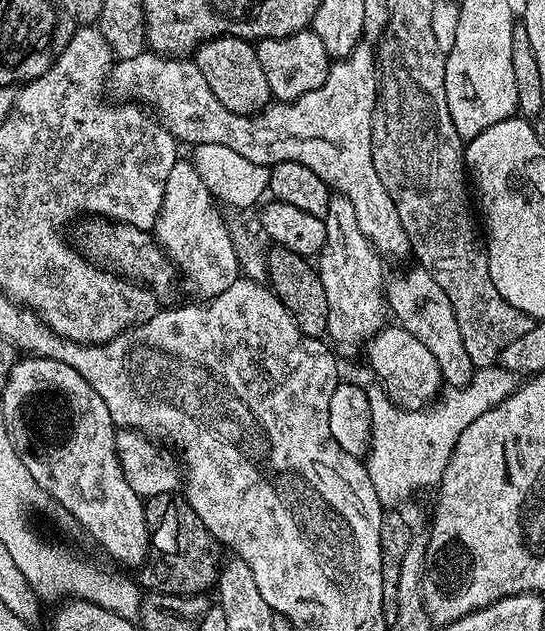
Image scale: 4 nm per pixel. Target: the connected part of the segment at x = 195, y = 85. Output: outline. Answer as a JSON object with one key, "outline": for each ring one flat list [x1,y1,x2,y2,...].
{"outline":[[362,41,346,59,338,59,330,66,327,81,323,81,319,89,311,89,311,93,303,93,303,97,289,103,270,102,256,115,240,115,231,113,231,109,227,109,227,105,211,93,211,85,207,85,192,58,158,55,154,50,146,49,139,53,139,57,122,59,114,64,111,91,122,100,140,101,146,108,152,109,178,144,227,145,227,149,235,149,239,157,247,157,247,161,255,161,260,167,274,167,283,161,299,161,299,165,307,165,307,169,311,169,311,173,319,173,319,177,336,194,345,195,347,201,351,201,359,229,363,229,363,237,371,241,379,254,386,260,408,260,411,255,409,238,403,229,403,221,399,221,399,209,395,209,395,201,391,201,387,189,383,189,383,181,379,181,379,173,375,173,375,161,371,161,371,117,377,100,378,78,379,64,374,44]]}

